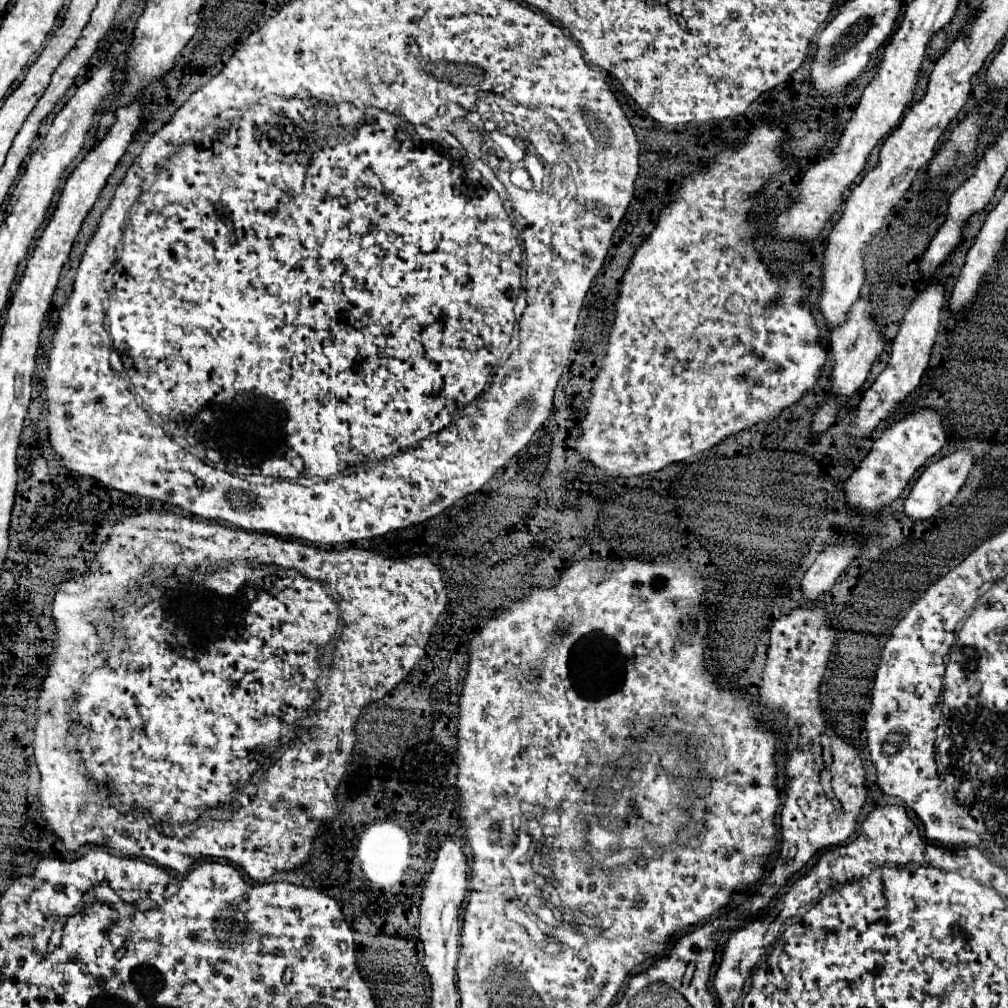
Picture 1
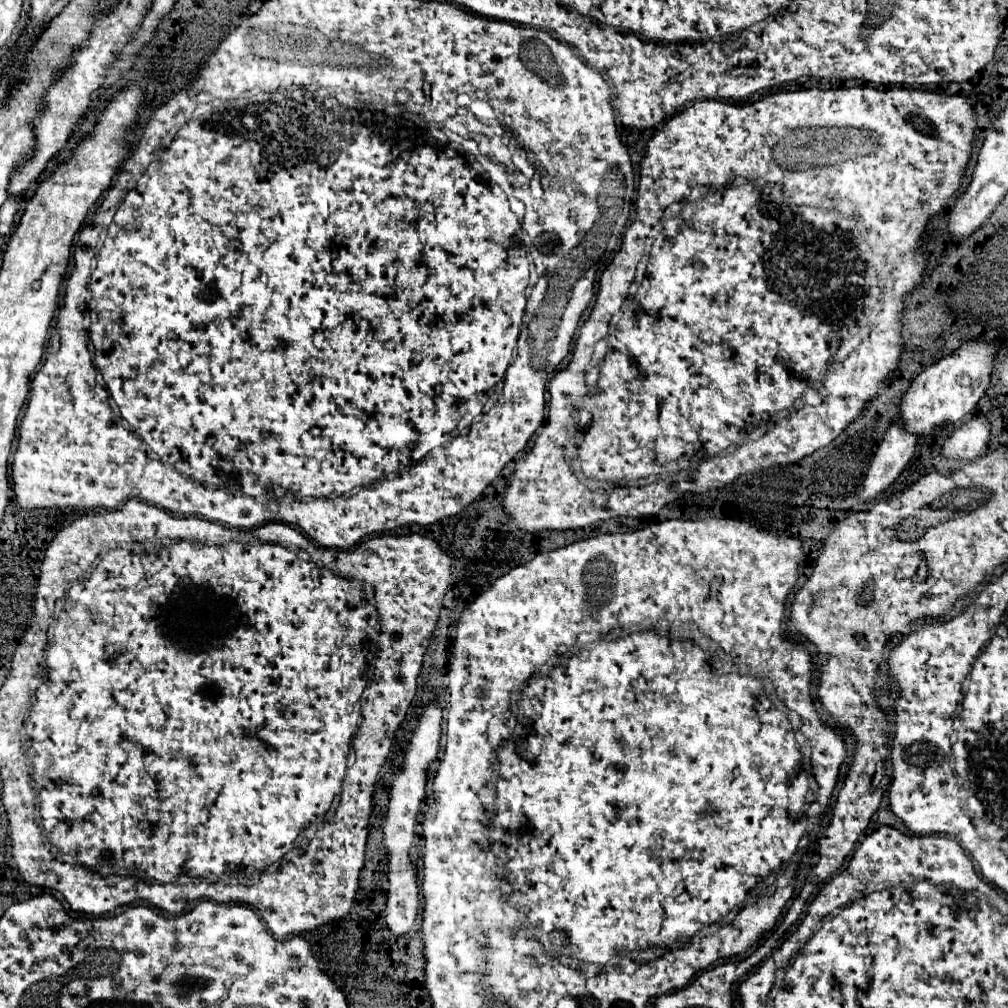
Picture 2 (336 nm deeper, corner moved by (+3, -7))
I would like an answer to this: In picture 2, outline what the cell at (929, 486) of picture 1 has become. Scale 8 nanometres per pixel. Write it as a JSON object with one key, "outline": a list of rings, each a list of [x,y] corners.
{"outline":[[[971,418],[961,424],[943,444],[941,456],[959,460],[977,460],[989,444],[989,424],[985,418]]]}

